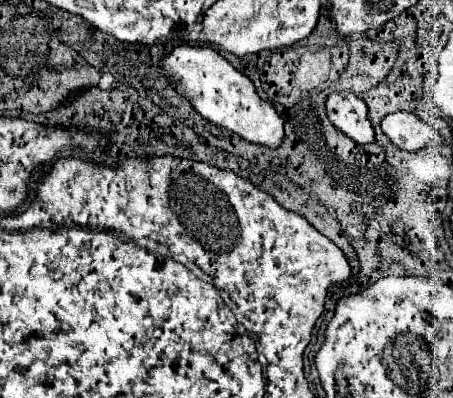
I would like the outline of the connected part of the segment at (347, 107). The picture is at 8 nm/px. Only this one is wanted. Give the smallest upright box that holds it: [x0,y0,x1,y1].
[326,93,374,143]

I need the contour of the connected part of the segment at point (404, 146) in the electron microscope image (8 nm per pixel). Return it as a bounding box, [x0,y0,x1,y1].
[382,111,436,151]

